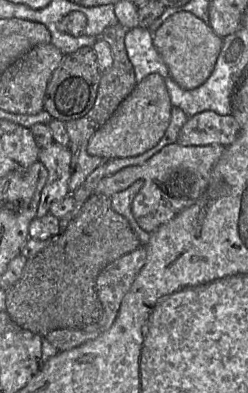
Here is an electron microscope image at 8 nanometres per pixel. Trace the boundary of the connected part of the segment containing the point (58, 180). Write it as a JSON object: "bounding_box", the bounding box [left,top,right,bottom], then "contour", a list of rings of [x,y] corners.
{"bounding_box":[36,142,71,218],"contour":[[[53,142],[40,148],[38,160],[47,169],[48,178],[41,191],[36,218],[48,214],[53,202],[70,195],[68,184],[71,176],[71,152],[69,147]]]}

